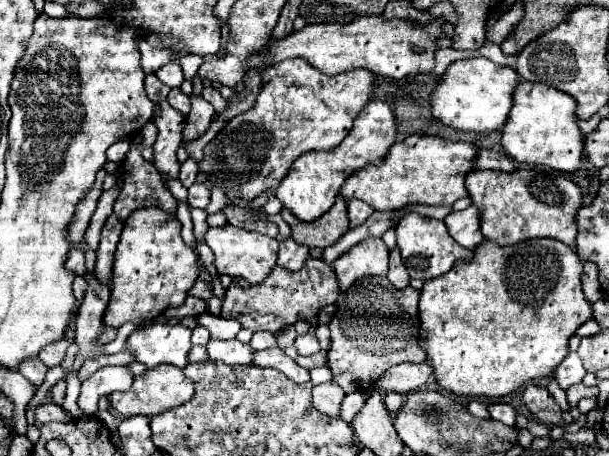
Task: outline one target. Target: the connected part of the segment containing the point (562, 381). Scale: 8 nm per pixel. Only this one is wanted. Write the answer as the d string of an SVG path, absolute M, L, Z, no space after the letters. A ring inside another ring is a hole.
M569 353L569 355L561 361L561 365L555 369L555 379L557 379L559 387L567 391L571 385L581 383L583 377L585 377L585 373L587 373L587 371L583 369L583 363L581 363L579 355L577 355L577 353Z

